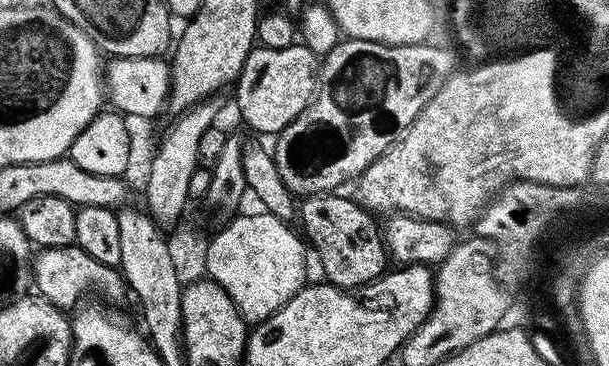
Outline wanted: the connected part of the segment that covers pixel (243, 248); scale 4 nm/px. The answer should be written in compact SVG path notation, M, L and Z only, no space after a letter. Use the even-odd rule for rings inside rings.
M256 213L229 220L234 222L227 223L213 239L208 239L206 248L206 275L231 296L235 308L239 308L249 324L258 324L279 312L307 282L306 243L302 235L295 234L290 223L274 214Z

